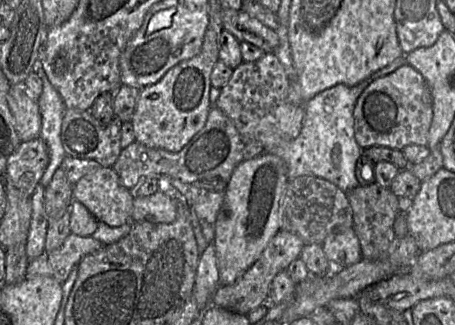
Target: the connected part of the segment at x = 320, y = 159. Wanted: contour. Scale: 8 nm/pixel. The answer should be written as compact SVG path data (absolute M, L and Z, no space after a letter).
M402 55L355 86L337 84L318 93L303 106L304 119L300 134L287 144L264 148L264 153L276 155L286 163L288 181L300 176L315 176L331 182L347 194L359 185L355 167L363 151L354 136L353 111L357 99L375 79L392 73L405 64L406 58Z

